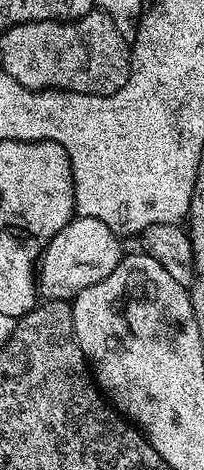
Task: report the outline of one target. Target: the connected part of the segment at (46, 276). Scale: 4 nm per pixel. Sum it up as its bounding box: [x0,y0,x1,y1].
[37,215,125,300]

